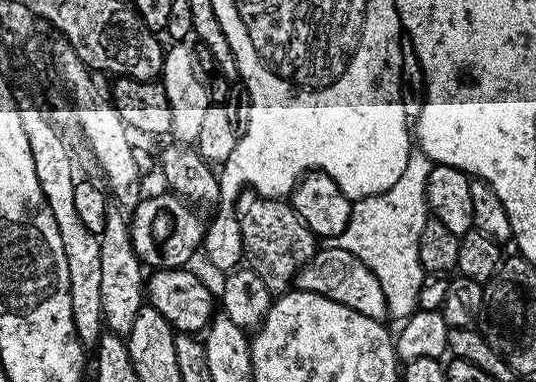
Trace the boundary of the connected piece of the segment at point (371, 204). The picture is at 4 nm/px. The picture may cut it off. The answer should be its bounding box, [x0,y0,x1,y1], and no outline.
[338,149,434,321]

